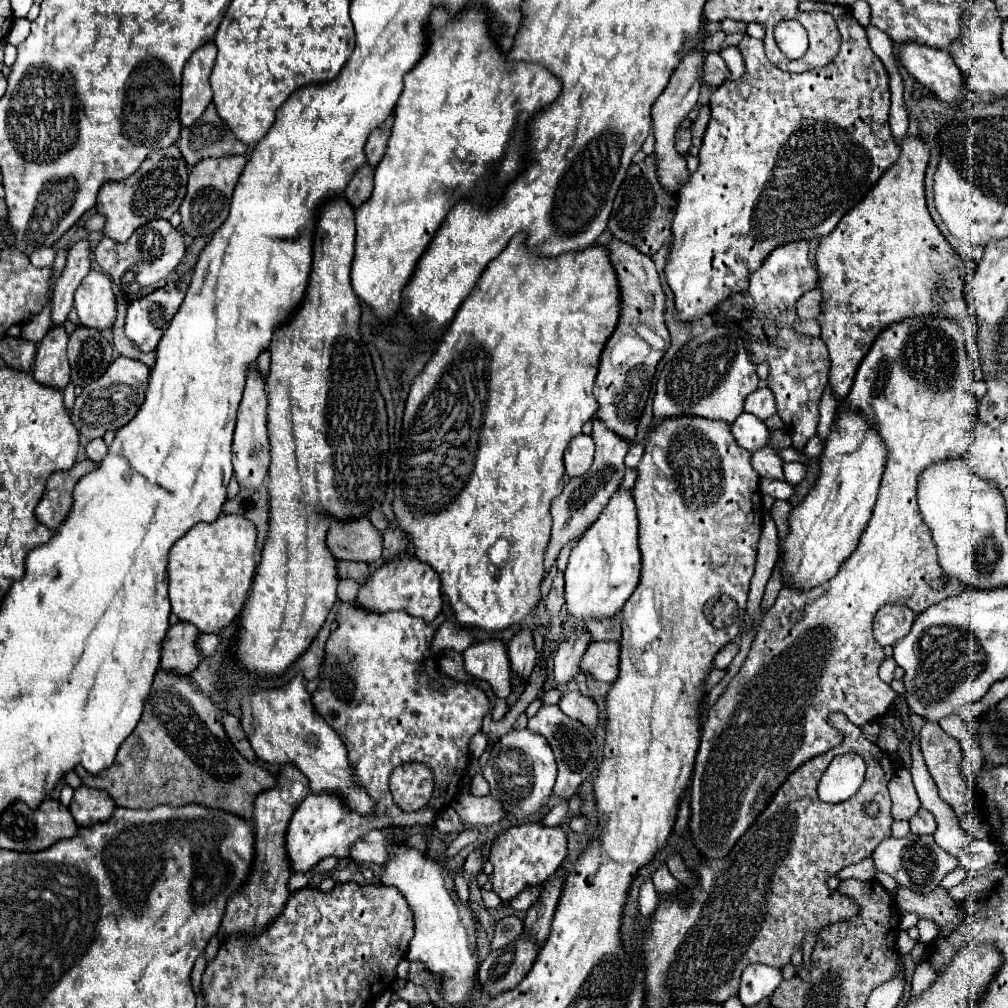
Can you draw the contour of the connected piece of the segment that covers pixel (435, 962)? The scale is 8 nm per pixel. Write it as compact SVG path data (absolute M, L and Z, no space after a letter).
M398 846L386 862L380 880L388 886L396 886L414 912L416 934L410 942L406 958L420 960L426 970L442 978L440 992L450 1004L468 1004L476 974L476 918L472 908L456 896L454 882L444 862L432 860L428 854L412 846Z

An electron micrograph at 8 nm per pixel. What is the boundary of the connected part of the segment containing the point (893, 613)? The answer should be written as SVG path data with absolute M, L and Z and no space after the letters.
M902 604L882 606L874 618L874 638L880 646L892 646L904 638L914 622L914 612Z

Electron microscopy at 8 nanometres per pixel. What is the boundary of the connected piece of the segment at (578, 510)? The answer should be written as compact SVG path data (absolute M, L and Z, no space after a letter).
M598 418L592 420L592 438L596 442L596 458L594 458L594 464L590 466L590 470L580 476L580 478L572 478L560 496L556 496L552 500L552 508L550 508L550 514L552 514L552 538L550 538L550 544L546 548L546 572L550 570L550 566L554 564L554 560L558 558L558 552L560 548L572 540L572 538L578 538L582 536L582 532L586 532L586 528L600 516L602 508L606 508L610 496L620 488L622 480L624 480L624 472L626 472L626 466L624 466L624 456L628 454L630 450L630 442L628 440L622 440L622 436L618 436L616 432L610 432L610 428L606 428L606 424L602 424Z

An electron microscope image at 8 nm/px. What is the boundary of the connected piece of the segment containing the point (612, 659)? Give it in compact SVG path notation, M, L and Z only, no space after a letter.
M592 642L582 658L582 670L596 680L612 684L618 676L620 644L618 642Z

